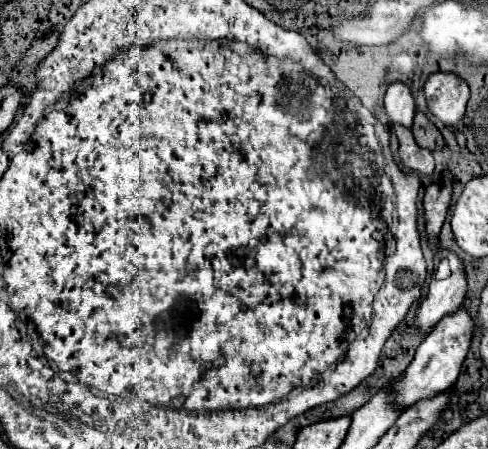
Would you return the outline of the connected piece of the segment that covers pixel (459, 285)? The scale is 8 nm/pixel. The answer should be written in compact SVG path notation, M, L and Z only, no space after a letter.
M439 247L437 253L443 253L443 256L449 260L451 266L451 276L445 280L431 278L429 282L429 292L427 296L419 302L417 314L415 314L415 332L417 334L429 334L441 322L441 318L457 312L465 300L467 292L467 280L465 280L465 270L459 258L450 251Z

